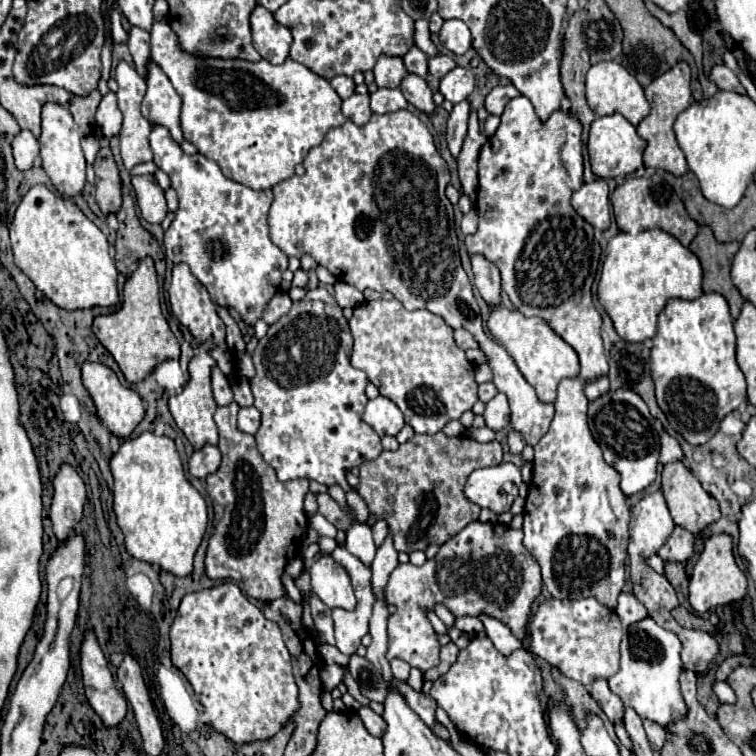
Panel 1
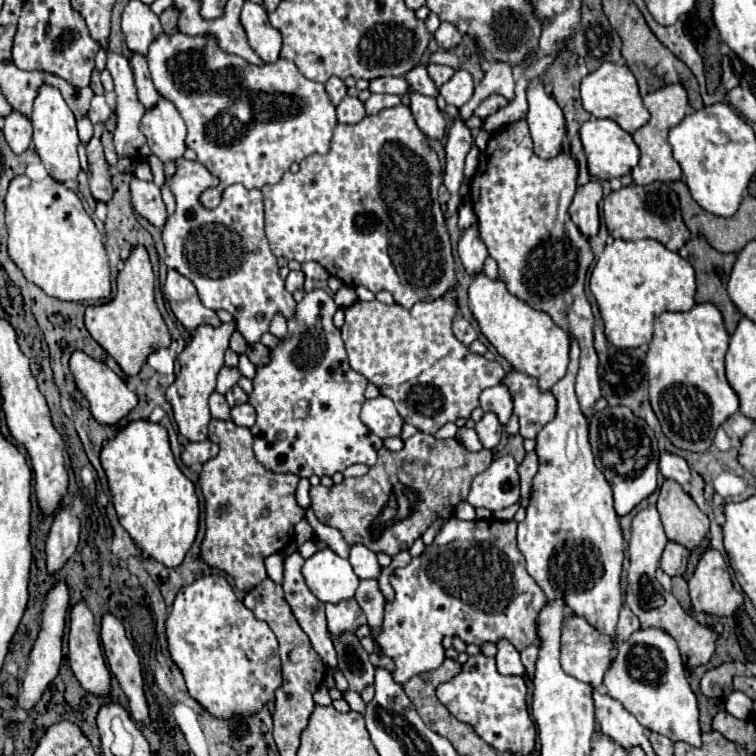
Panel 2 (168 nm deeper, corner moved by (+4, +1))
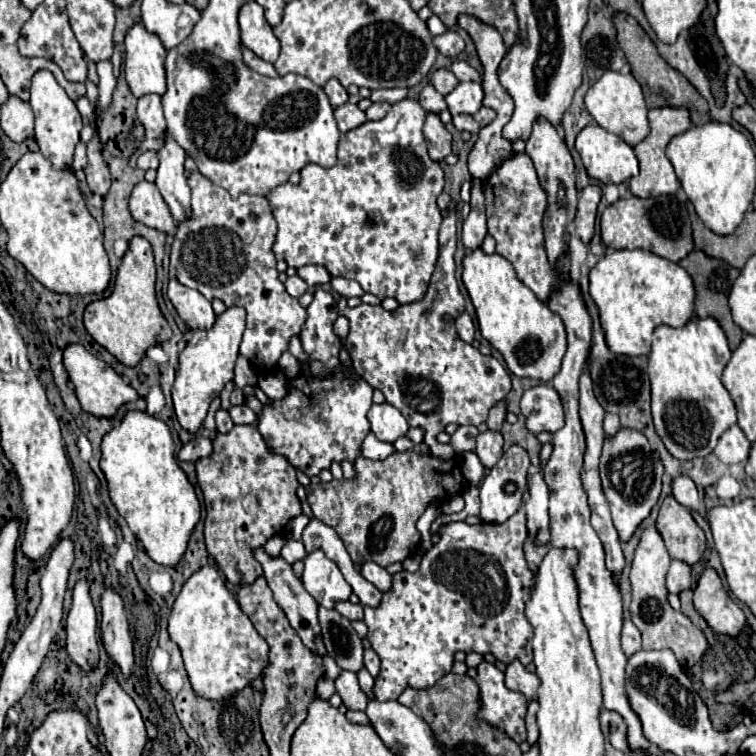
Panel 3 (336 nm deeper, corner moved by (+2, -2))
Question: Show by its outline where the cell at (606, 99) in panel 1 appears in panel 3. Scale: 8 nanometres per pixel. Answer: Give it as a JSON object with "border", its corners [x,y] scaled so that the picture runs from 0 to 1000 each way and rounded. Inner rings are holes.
{"border":[[[800,94],[795,99],[795,104],[779,115],[776,126],[774,126],[774,139],[776,147],[782,149],[782,155],[806,176],[819,179],[827,189],[832,189],[835,194],[843,192],[848,184],[853,184],[858,179],[858,160],[856,160],[856,139],[851,131],[851,120],[848,112],[843,110],[843,104],[829,97],[816,97],[816,94]]]}

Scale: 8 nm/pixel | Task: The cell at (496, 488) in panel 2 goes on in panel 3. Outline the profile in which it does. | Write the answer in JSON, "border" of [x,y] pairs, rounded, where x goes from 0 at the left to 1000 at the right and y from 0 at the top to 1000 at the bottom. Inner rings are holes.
{"border":[[[676,591],[665,599],[665,604],[657,610],[655,618],[642,628],[642,639],[636,636],[636,687],[642,692],[665,692],[671,689],[687,671],[689,671],[689,655],[697,647],[697,626],[700,626],[700,604],[692,591]]]}

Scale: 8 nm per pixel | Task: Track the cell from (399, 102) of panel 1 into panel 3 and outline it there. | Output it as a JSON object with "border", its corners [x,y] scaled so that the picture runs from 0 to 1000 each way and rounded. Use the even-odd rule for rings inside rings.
{"border":[[[493,136],[483,149],[485,149],[485,157],[507,157],[515,144],[517,144],[515,136]]]}

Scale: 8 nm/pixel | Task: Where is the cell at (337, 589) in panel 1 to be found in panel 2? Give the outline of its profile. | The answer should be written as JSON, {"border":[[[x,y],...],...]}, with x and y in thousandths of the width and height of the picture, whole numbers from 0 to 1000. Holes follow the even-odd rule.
{"border":[[[435,725],[419,728],[409,741],[403,741],[401,765],[425,796],[440,799],[462,794],[475,775],[475,765],[470,765],[464,746]]]}

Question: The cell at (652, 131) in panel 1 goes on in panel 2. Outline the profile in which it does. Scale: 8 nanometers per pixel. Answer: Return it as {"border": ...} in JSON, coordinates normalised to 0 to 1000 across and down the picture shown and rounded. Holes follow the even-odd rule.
{"border":[[[888,111],[888,114],[877,114],[874,119],[869,119],[864,124],[856,124],[851,130],[851,135],[861,151],[861,159],[837,177],[837,185],[840,185],[843,196],[848,198],[848,212],[843,217],[845,230],[837,233],[837,241],[845,246],[853,246],[853,243],[861,243],[869,238],[872,241],[896,241],[903,233],[903,228],[888,204],[888,193],[882,190],[882,175],[885,175],[885,169],[890,169],[909,153],[909,122],[901,111]]]}

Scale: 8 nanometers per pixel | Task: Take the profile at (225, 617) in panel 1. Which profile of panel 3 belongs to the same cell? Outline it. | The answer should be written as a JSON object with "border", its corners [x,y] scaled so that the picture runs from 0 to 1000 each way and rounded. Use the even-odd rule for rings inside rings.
{"border":[[[276,747],[255,758],[234,787],[224,816],[224,843],[242,866],[258,919],[269,925],[298,927],[313,919],[329,909],[335,898],[348,896],[348,885],[356,880],[353,848],[316,806],[292,758]]]}

